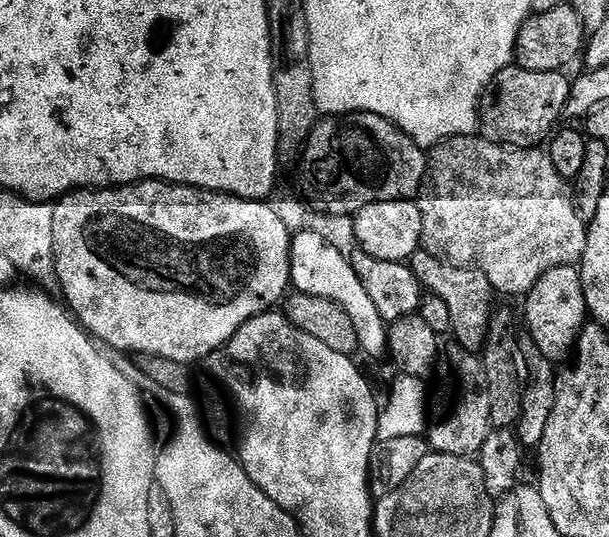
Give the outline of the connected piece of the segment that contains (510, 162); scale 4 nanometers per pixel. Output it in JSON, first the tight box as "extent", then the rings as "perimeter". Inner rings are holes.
{"extent":[416,135,589,298],"perimeter":[[[474,135],[471,137],[453,137],[450,141],[442,141],[440,145],[434,145],[427,153],[427,164],[425,166],[425,178],[421,184],[421,190],[416,198],[419,211],[423,215],[423,235],[421,244],[424,252],[437,257],[446,265],[456,265],[458,269],[478,269],[487,275],[491,287],[498,294],[506,293],[509,297],[520,298],[527,295],[539,283],[539,279],[547,271],[564,265],[576,266],[580,262],[589,230],[587,223],[579,219],[575,211],[575,203],[570,186],[561,178],[559,171],[551,163],[548,152],[540,148],[514,149],[512,145],[497,145],[494,141],[485,140],[484,136]]]}

